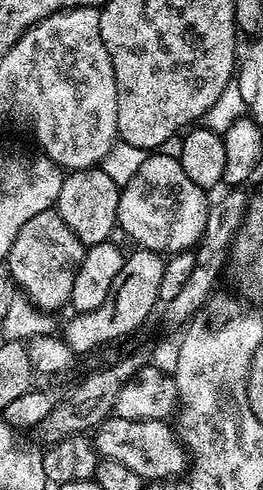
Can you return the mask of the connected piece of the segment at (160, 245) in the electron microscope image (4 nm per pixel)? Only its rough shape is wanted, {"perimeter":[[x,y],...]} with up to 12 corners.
{"perimeter":[[175,155],[121,187],[116,223],[143,251],[187,253],[209,193]]}

